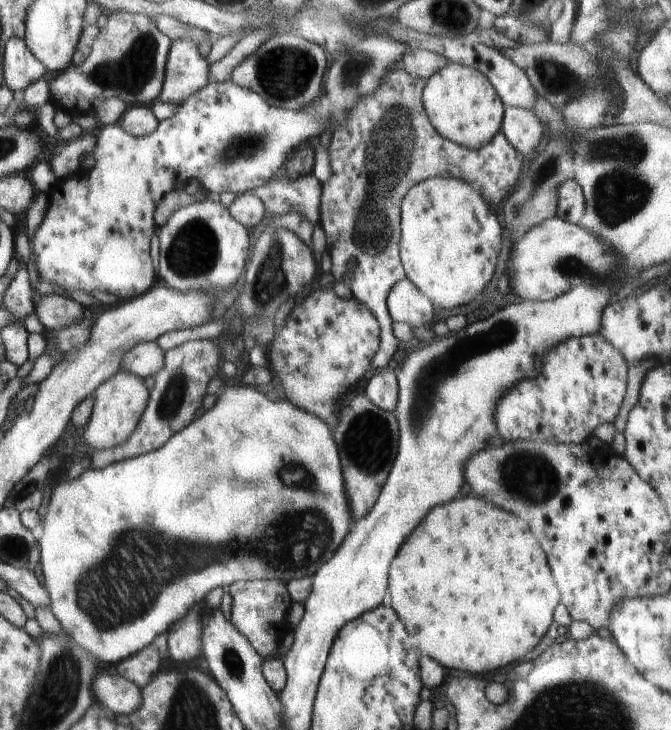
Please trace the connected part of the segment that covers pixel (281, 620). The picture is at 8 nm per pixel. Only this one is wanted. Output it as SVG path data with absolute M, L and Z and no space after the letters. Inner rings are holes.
M278 579L236 581L230 585L228 592L233 599L231 621L236 628L255 646L264 662L276 657L282 640L292 632L287 616L293 601L286 582Z

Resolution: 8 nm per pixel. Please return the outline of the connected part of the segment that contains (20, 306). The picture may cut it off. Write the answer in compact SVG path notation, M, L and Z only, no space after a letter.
M22 264L22 268L18 268L16 278L14 278L12 285L8 288L3 305L4 309L10 310L14 316L20 316L24 320L34 310L28 276L27 265Z

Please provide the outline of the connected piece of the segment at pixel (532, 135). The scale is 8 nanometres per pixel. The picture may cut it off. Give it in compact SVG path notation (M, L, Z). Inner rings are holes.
M506 107L501 131L520 153L527 155L540 144L544 126L542 126L540 118L534 116L533 110Z

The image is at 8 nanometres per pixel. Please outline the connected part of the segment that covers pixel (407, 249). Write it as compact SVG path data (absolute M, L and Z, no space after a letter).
M455 177L426 179L412 187L403 199L400 256L406 278L413 282L438 308L464 306L490 282L502 242L502 228L486 208L487 198L466 180Z

